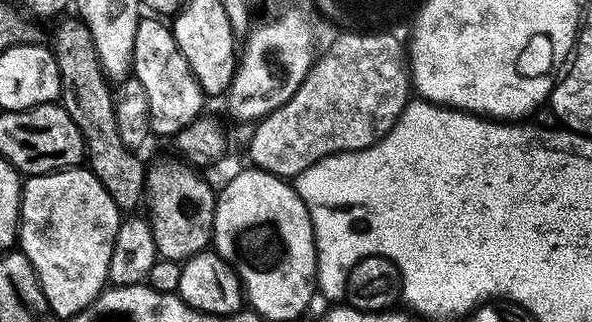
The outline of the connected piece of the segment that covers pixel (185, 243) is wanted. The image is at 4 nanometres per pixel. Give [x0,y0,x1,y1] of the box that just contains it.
[144,161,217,263]

